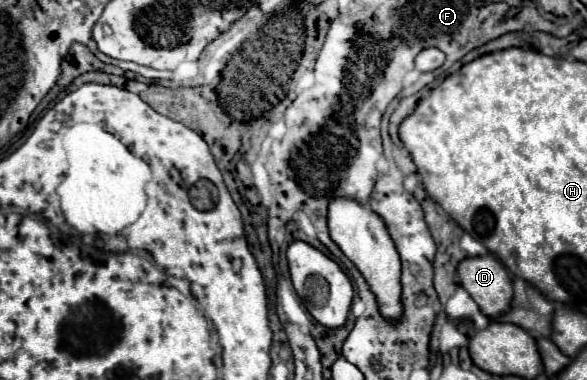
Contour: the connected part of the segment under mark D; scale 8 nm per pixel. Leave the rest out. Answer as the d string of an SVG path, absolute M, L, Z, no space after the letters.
M470 257L458 265L458 281L490 319L498 317L512 303L512 279L506 267L494 257Z

